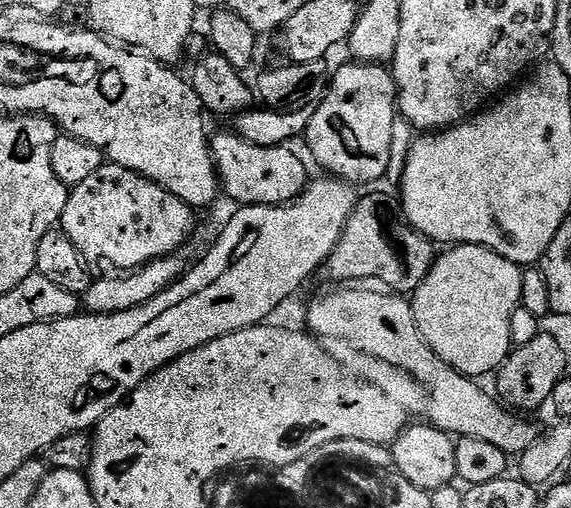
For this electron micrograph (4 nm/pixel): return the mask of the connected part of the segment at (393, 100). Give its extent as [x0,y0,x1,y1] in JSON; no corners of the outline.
[306,62,398,186]

